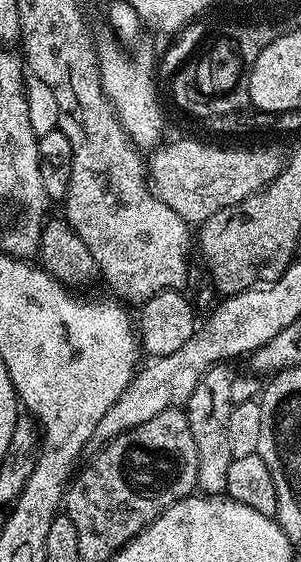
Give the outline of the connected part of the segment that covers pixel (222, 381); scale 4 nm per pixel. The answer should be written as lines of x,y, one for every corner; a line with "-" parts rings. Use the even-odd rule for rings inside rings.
226,366
211,367
197,381
197,389
193,389
193,397
185,405
189,433
193,433
193,441
197,445
197,487
205,495
221,495
227,490
229,481
229,413
233,406
230,397
233,375
227,372

